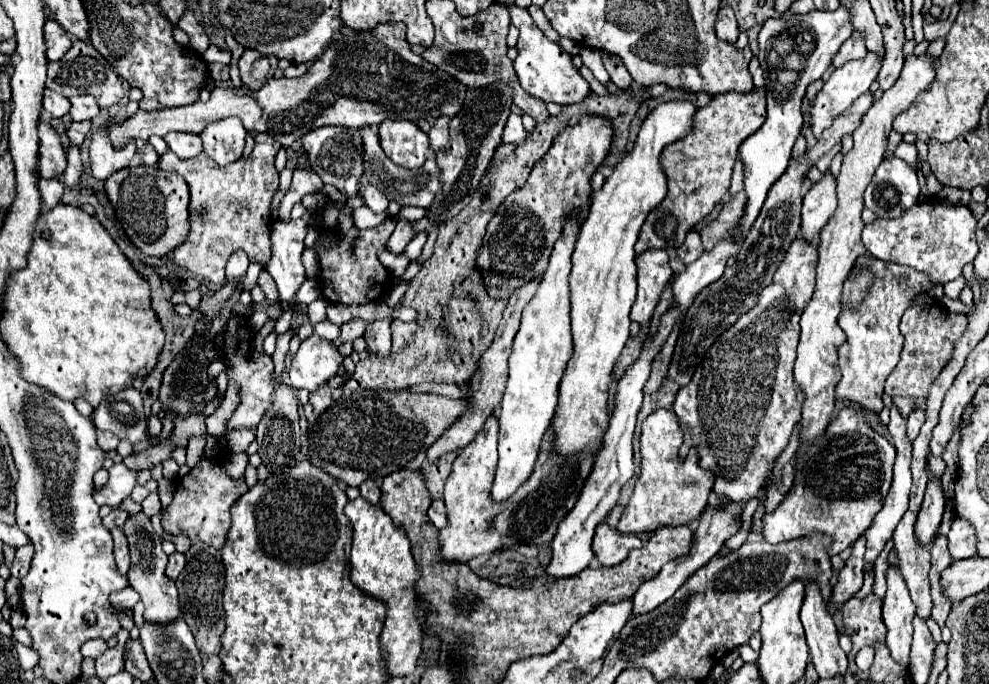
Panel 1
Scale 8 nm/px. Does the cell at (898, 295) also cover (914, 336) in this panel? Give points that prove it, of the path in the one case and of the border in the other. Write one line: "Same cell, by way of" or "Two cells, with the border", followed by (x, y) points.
Two cells, with the border (884, 393), (885, 382), (889, 374), (897, 367), (904, 344), (904, 336), (900, 331), (901, 318), (905, 310), (911, 305), (914, 295), (927, 291)

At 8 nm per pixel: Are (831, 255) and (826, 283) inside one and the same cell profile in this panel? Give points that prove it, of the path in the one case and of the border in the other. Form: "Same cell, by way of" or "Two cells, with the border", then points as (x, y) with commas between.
Same cell, by way of (829, 269)

